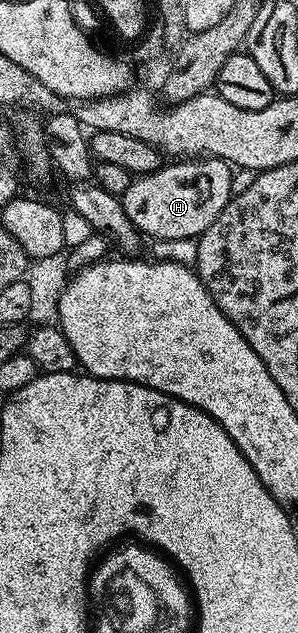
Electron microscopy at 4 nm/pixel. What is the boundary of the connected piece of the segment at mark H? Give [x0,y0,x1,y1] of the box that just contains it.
[119,157,234,240]

